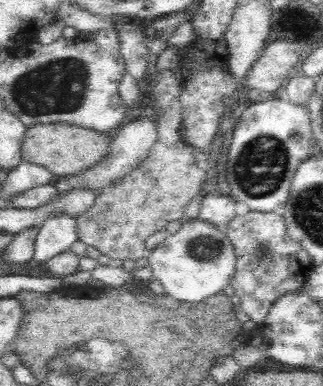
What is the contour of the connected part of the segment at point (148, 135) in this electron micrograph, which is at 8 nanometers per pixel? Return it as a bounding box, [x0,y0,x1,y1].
[54,118,156,195]

